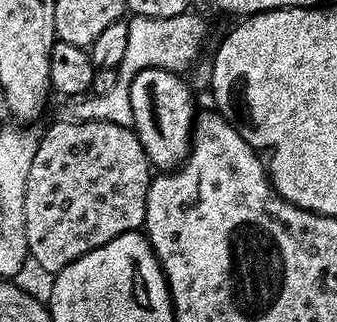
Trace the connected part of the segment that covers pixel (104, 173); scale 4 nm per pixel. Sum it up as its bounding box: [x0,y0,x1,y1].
[25,121,153,275]

